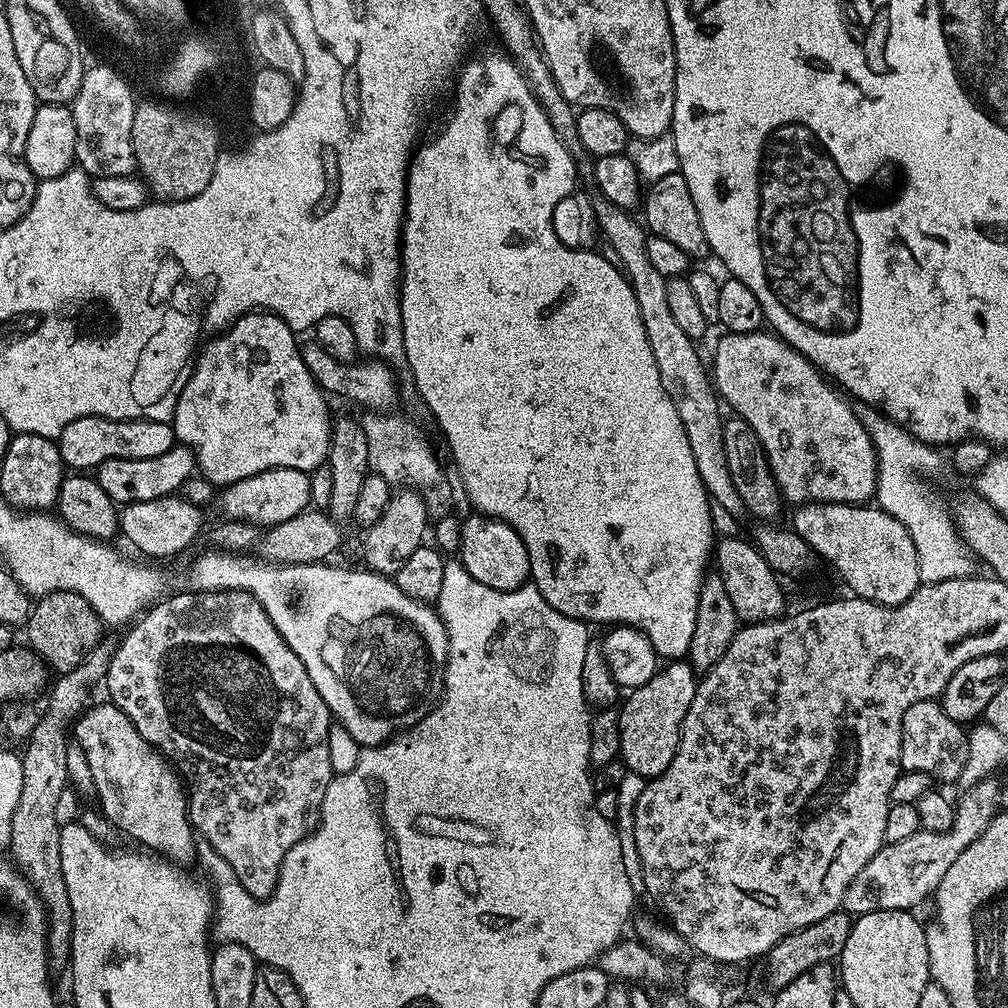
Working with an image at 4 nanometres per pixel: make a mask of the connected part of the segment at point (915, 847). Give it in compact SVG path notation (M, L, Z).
M988 786L969 788L963 793L965 796L955 805L953 826L948 832L932 833L921 830L915 832L910 838L905 838L902 842L885 843L884 847L878 850L878 854L874 854L874 858L870 858L870 862L866 862L866 866L862 866L862 870L858 870L854 882L850 882L844 895L843 907L856 916L870 914L878 910L907 912L916 910L916 907L927 896L929 899L935 893L936 887L942 882L942 878L946 878L946 870L950 870L950 866L954 866L958 854L962 854L962 850L966 850L966 846L970 846L970 842L974 842L982 834L982 830L986 830L986 826L990 826L996 813L1001 811L1000 788L996 786L994 788L984 787Z

